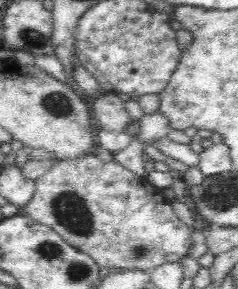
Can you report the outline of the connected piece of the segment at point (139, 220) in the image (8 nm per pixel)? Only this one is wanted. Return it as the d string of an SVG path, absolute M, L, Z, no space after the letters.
M94 154L84 156L84 158L76 158L76 160L54 161L50 170L35 180L35 193L25 208L21 209L21 213L31 218L34 222L48 226L48 228L57 232L64 239L64 242L67 242L70 246L84 251L84 254L92 258L92 261L94 261L99 268L106 268L106 266L108 266L108 268L120 268L120 271L142 270L148 272L162 264L166 264L166 262L178 262L182 258L185 258L186 255L188 255L188 247L191 244L190 235L192 229L178 219L172 209L171 203L164 199L161 189L148 182L146 177L134 174L132 171L124 168L120 163L116 162L116 160L110 162L102 161Z

